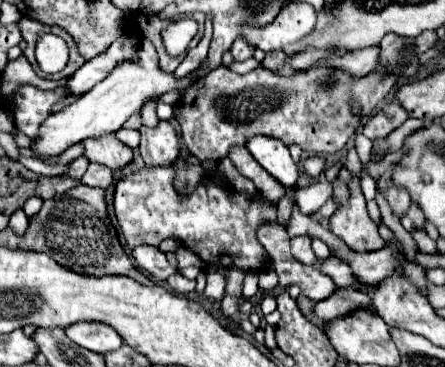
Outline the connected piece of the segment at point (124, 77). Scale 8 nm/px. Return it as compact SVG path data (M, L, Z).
M147 40L139 46L139 58L137 62L123 62L119 64L103 82L99 82L95 88L91 88L87 94L83 94L77 102L65 106L63 110L51 114L43 126L39 128L37 138L33 140L31 148L37 156L59 156L69 146L91 138L91 136L103 136L109 132L117 132L121 124L141 110L141 106L165 92L171 92L179 86L181 78L175 78L173 72L165 72L159 66L159 56L155 46Z

